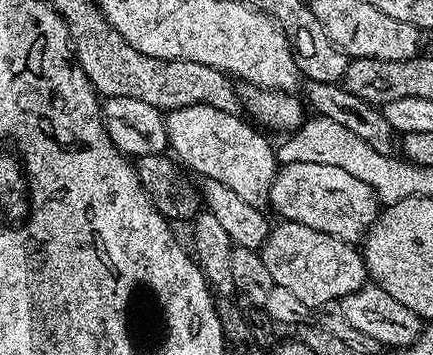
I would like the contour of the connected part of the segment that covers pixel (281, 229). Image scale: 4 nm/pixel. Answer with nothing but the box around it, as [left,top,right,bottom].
[260,220,368,310]

